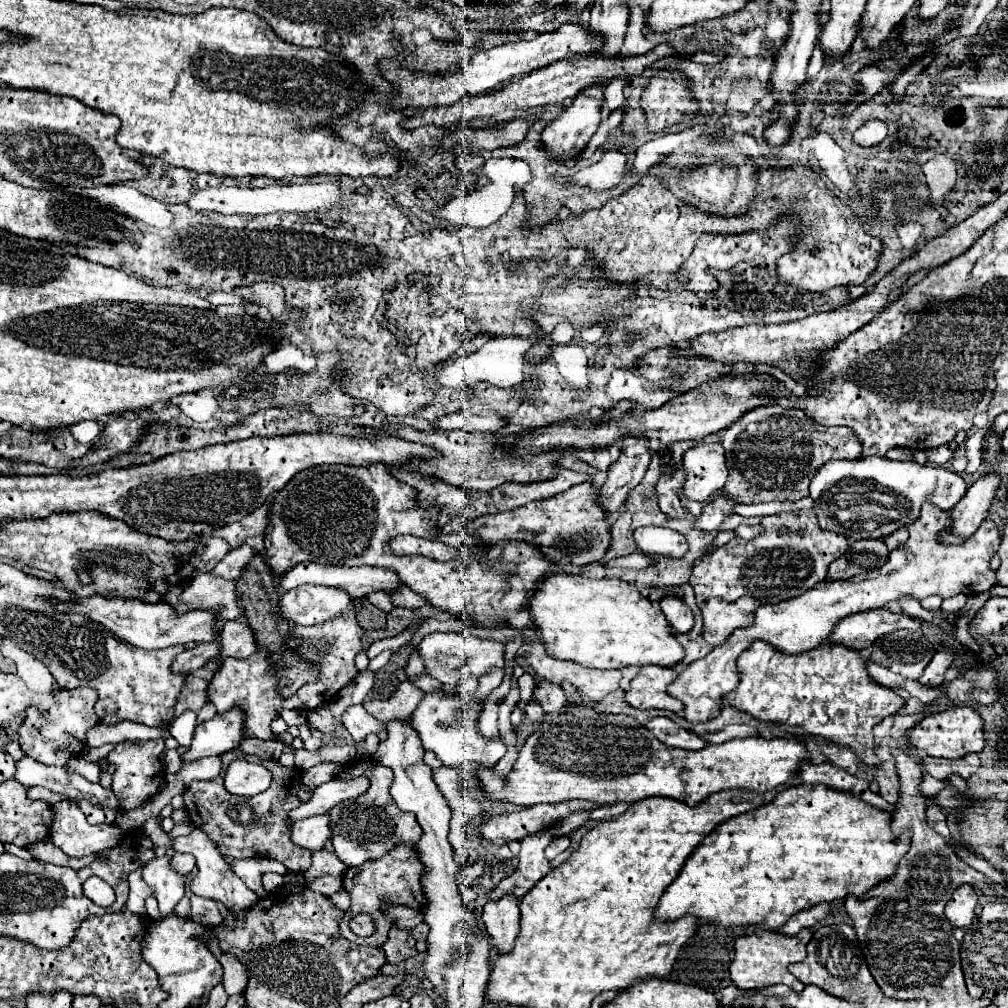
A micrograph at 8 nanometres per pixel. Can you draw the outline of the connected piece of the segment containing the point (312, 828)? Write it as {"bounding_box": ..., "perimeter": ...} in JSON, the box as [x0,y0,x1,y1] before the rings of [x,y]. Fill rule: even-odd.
{"bounding_box":[293,814,331,850],"perimeter":[[[317,814],[317,816],[309,816],[303,820],[293,822],[293,842],[297,842],[299,846],[305,846],[309,850],[321,850],[325,840],[331,838],[331,828],[329,828],[329,814]]]}

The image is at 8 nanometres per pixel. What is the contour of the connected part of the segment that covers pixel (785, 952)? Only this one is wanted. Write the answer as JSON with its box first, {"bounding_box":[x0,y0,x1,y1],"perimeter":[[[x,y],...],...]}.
{"bounding_box":[729,928,811,992],"perimeter":[[[805,928],[795,936],[777,936],[777,932],[767,932],[767,930],[755,930],[749,936],[741,936],[735,942],[735,960],[729,966],[729,974],[731,980],[737,988],[765,988],[765,986],[773,986],[773,984],[785,984],[795,992],[801,992],[805,986],[793,976],[789,974],[787,966],[791,962],[801,962],[805,960],[805,946],[811,940],[811,930]]]}

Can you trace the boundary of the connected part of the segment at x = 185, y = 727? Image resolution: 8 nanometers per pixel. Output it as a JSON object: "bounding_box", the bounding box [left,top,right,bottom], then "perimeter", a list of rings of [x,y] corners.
{"bounding_box":[169,710,197,746],"perimeter":[[[185,710],[181,716],[177,716],[171,726],[169,732],[171,736],[177,740],[179,746],[189,746],[191,738],[193,738],[193,730],[197,726],[197,712],[193,710]]]}

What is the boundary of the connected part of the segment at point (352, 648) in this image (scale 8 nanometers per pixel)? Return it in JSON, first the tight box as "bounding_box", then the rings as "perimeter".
{"bounding_box":[285,610,365,710],"perimeter":[[[349,610],[337,618],[331,618],[327,622],[315,624],[315,626],[293,624],[289,628],[289,638],[287,638],[285,646],[289,646],[293,652],[297,652],[299,656],[303,656],[313,666],[319,668],[317,682],[303,686],[301,692],[295,694],[295,698],[301,698],[301,708],[313,710],[323,704],[329,704],[339,694],[341,688],[345,688],[347,684],[351,684],[357,678],[359,672],[355,666],[355,656],[363,650],[363,644],[361,644],[363,632],[365,630],[357,624],[353,610]]]}

